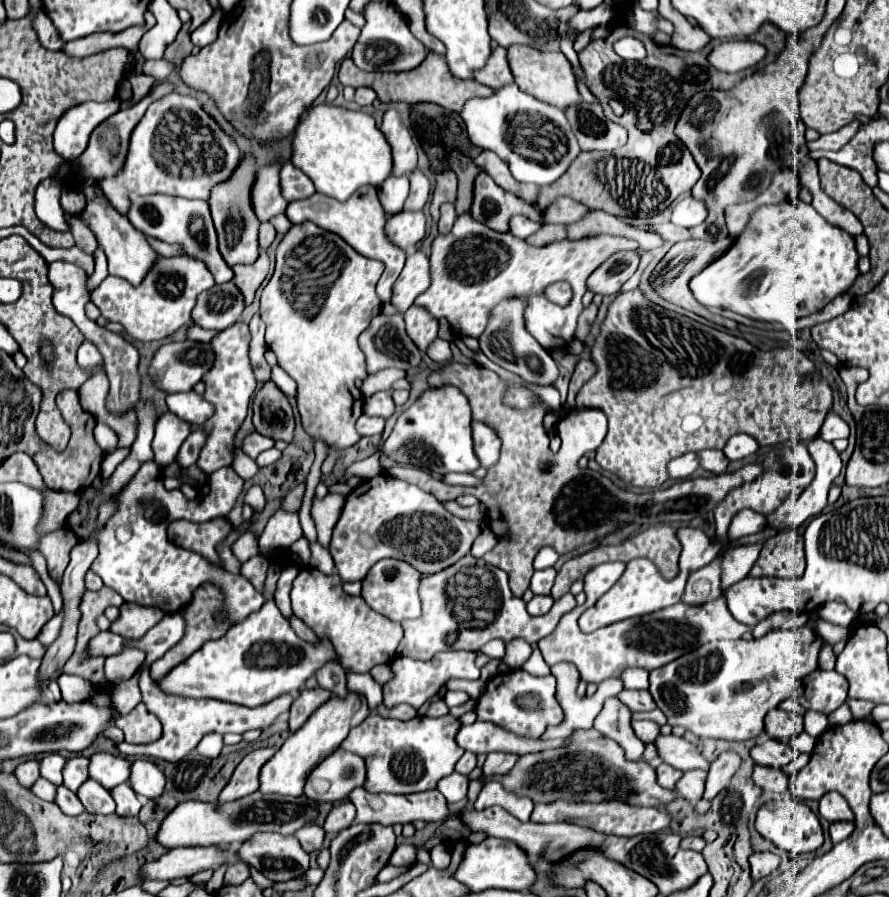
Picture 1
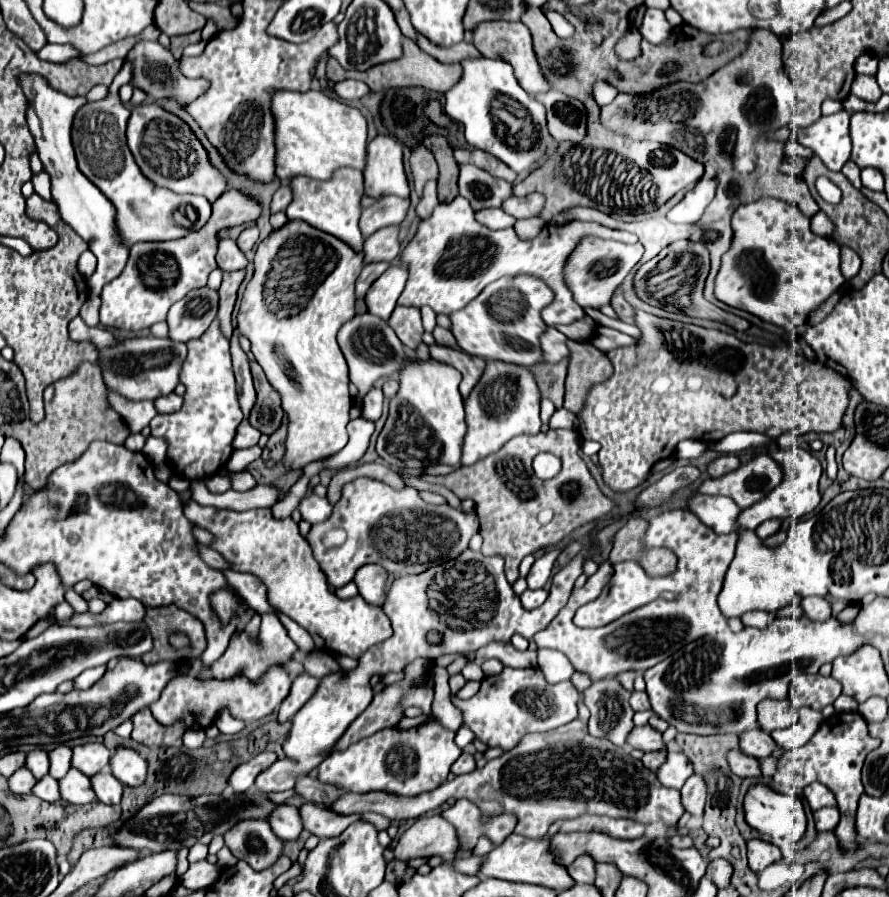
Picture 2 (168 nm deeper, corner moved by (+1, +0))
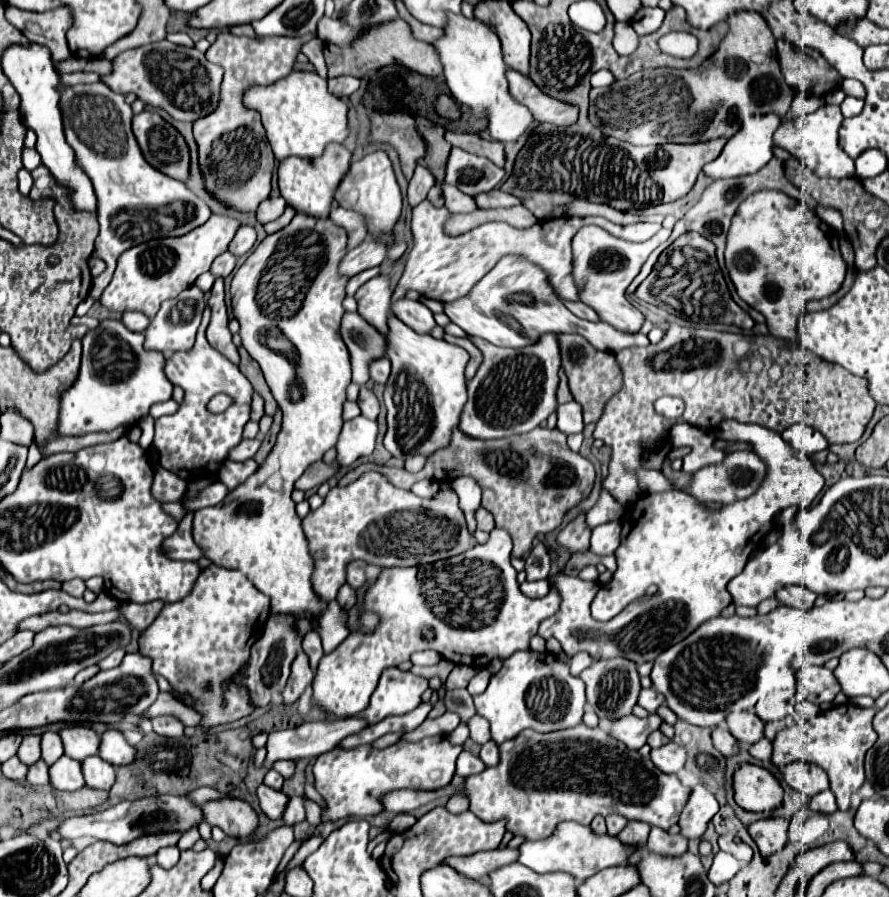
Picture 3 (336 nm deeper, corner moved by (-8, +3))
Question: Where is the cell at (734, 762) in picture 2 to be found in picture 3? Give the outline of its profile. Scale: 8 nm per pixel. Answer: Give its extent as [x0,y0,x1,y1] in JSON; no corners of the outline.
[712,725,740,757]

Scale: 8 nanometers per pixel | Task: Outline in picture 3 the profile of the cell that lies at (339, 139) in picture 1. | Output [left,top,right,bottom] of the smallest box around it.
[244,71,350,161]

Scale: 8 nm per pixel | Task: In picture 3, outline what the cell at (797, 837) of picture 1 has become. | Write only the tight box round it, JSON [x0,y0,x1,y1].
[734,765,786,813]

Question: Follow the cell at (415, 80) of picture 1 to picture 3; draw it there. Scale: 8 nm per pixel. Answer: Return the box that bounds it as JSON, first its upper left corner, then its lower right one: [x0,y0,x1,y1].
[324,19,444,77]

